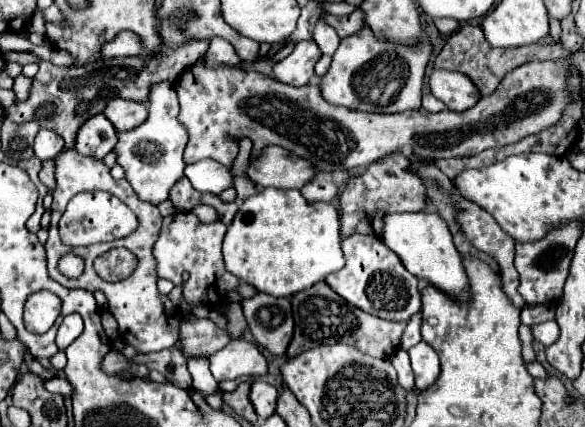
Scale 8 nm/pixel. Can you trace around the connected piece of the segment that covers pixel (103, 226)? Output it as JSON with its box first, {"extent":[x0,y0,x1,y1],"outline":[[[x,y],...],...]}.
{"extent":[59,191,137,247],"outline":[[[81,191],[69,201],[59,221],[59,237],[67,247],[81,247],[127,237],[129,233],[133,233],[135,227],[137,217],[129,211],[129,207],[123,201],[115,199],[115,195],[107,191]]]}

